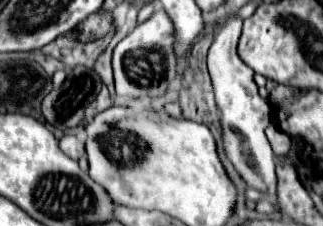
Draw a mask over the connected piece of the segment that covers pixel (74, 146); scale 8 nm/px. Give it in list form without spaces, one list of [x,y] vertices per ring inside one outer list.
[[[65,134],[65,136],[61,138],[59,148],[63,150],[63,154],[67,154],[67,156],[73,158],[73,160],[79,160],[81,156],[85,156],[85,146],[83,146],[75,136],[71,136],[71,134]]]

